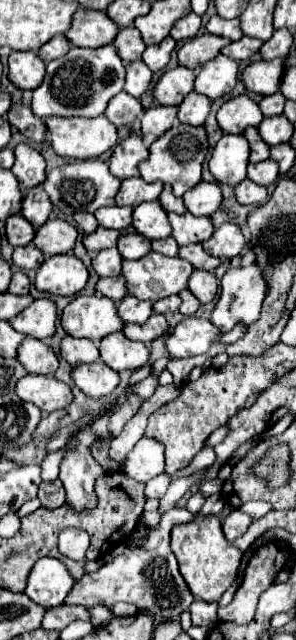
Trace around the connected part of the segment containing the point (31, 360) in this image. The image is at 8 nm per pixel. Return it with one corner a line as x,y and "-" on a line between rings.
25,338
17,350
17,360
23,364
23,368
31,374
49,374
53,376
59,360
55,352
37,338

